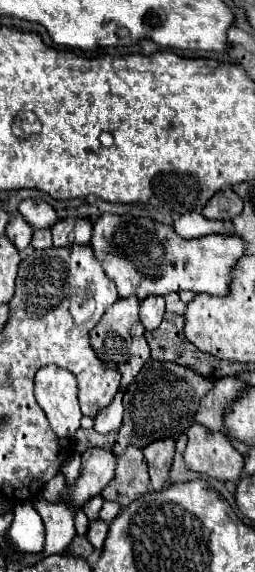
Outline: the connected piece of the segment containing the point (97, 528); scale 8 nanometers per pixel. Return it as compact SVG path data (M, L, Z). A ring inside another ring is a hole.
M92 521L90 527L88 527L88 541L90 545L96 549L96 551L102 551L102 545L104 545L104 539L106 539L106 533L108 533L108 525L104 521Z

